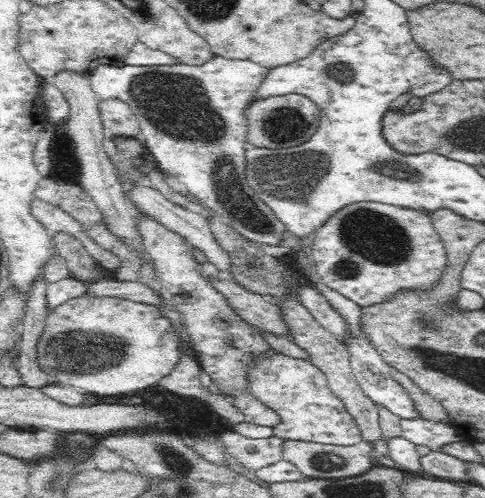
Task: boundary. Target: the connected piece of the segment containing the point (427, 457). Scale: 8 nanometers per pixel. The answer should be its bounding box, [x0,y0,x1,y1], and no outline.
[417,449,467,482]

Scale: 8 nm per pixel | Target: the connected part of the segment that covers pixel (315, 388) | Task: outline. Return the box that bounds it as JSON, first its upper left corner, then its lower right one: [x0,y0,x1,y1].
[241,351,363,447]

